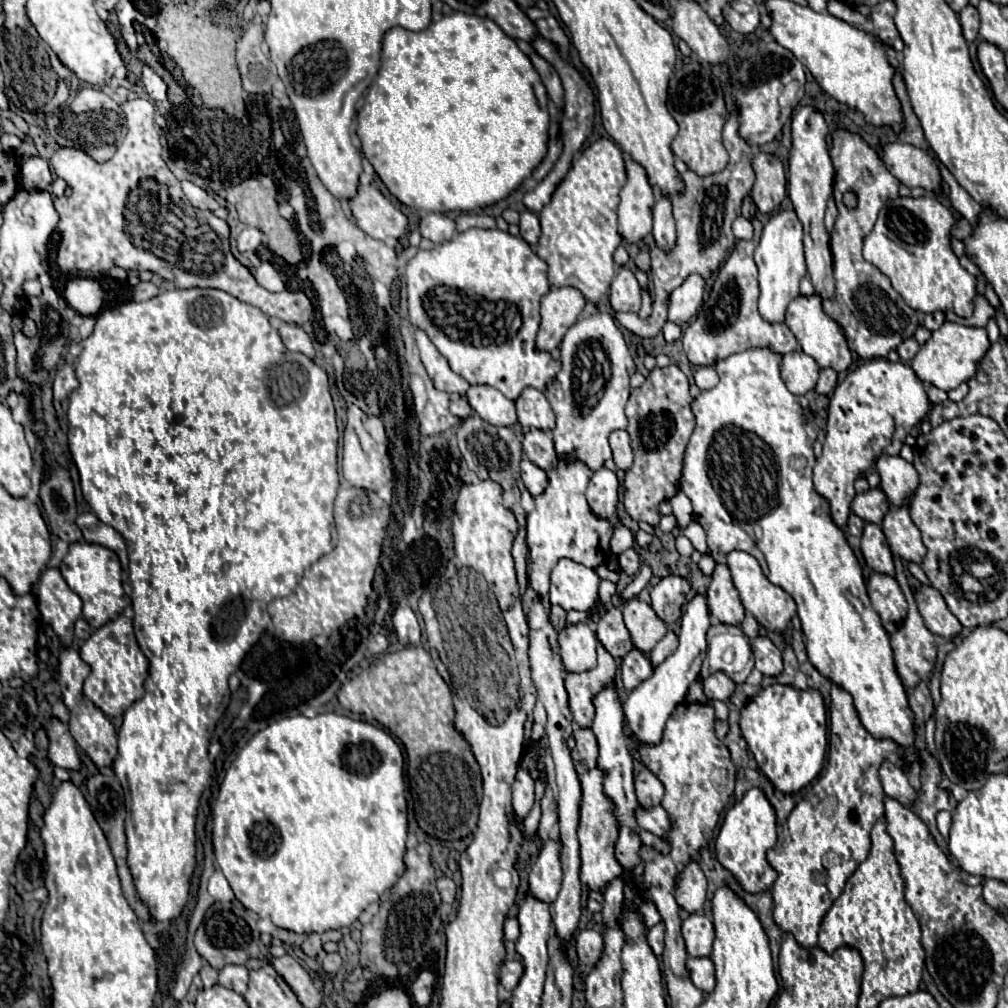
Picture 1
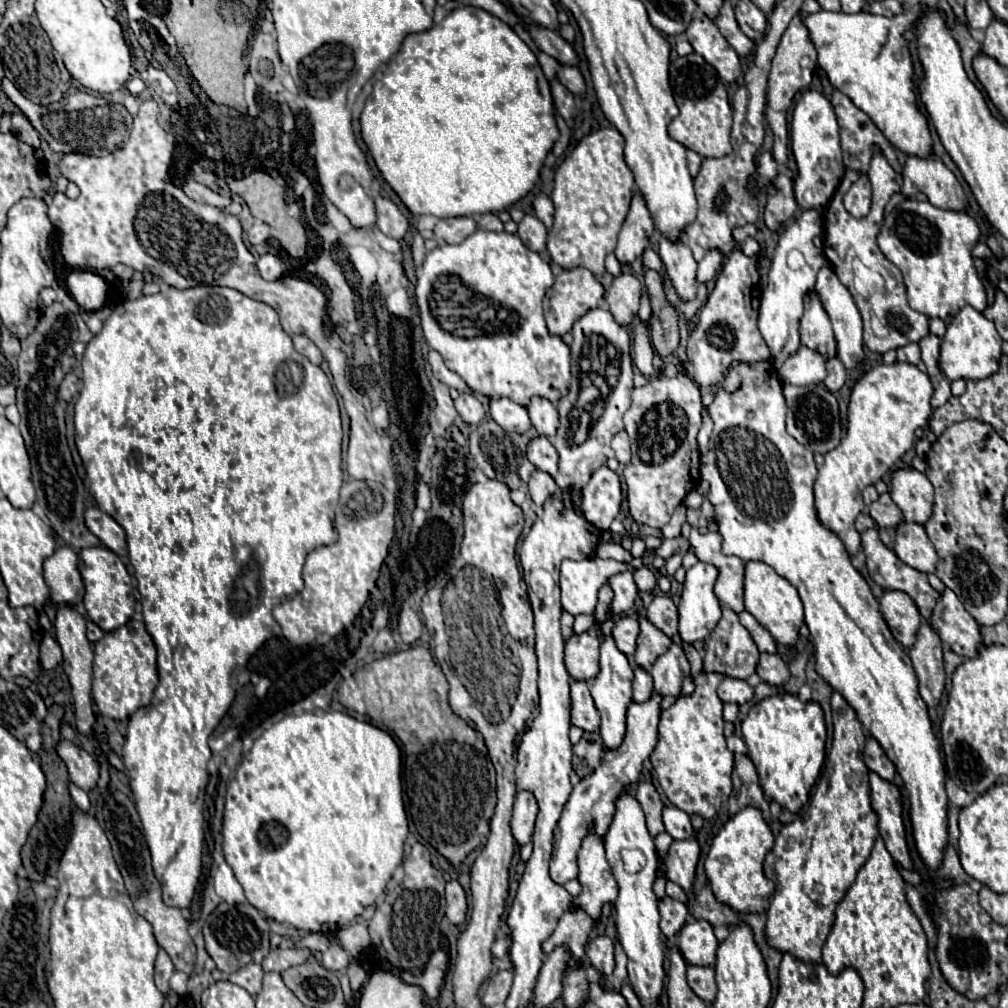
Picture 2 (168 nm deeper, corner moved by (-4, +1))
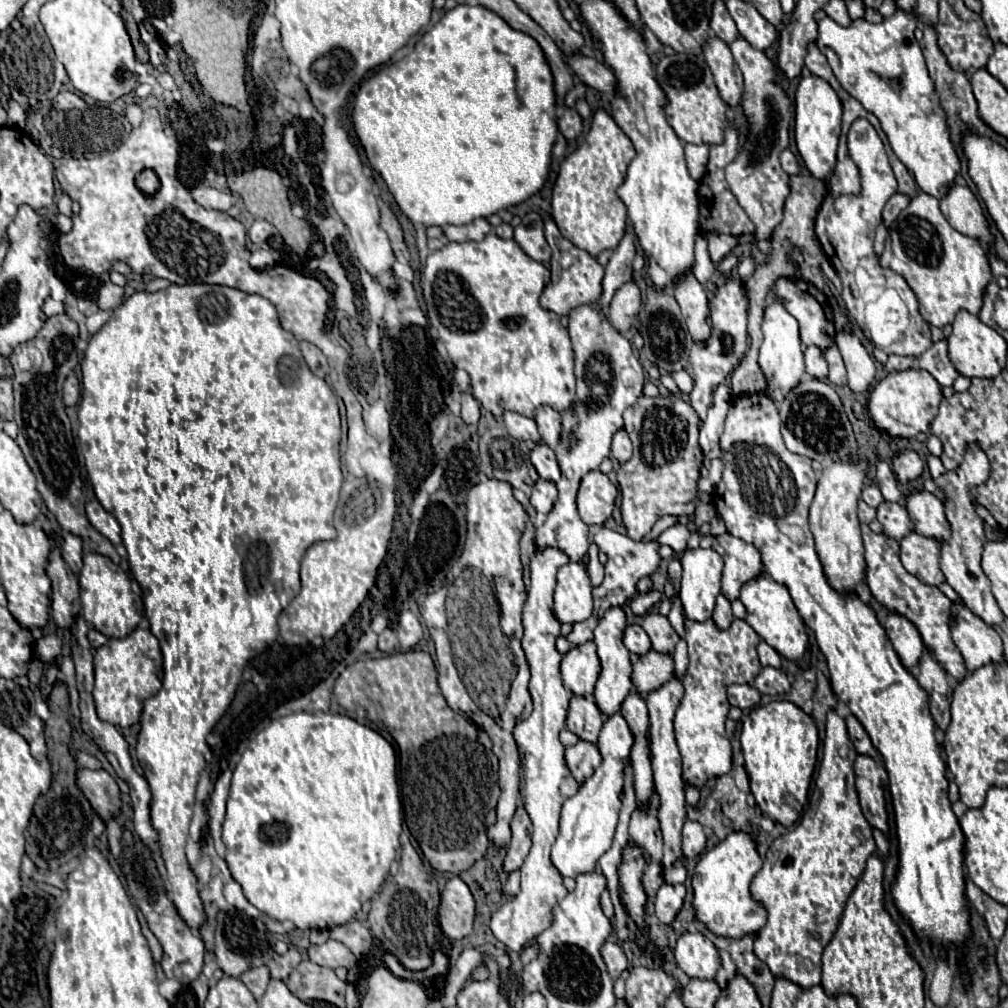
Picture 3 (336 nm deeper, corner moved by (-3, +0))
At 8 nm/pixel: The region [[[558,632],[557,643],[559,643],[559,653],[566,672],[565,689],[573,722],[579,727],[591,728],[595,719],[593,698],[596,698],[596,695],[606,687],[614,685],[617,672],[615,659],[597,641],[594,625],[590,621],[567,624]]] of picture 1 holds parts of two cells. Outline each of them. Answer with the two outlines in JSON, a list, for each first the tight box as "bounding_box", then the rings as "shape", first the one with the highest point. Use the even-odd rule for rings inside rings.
[{"bounding_box":[557,621,597,673],"shape":[[[590,621],[567,624],[558,631],[557,643],[565,672],[581,673],[597,665],[595,628]]]},{"bounding_box":[565,644,617,728],"shape":[[[597,644],[597,665],[581,673],[565,674],[565,689],[568,694],[573,722],[579,727],[591,728],[595,719],[593,698],[606,687],[614,685],[617,665],[612,655]]]}]

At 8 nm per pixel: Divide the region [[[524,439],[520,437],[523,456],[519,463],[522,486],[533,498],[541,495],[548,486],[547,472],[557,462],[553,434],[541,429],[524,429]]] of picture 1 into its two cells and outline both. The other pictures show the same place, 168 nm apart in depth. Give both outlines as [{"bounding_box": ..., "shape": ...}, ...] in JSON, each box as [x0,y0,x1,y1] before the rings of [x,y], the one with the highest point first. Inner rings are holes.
[{"bounding_box":[520,429,557,472],"shape":[[[524,429],[524,439],[520,437],[523,456],[528,457],[529,461],[538,465],[543,471],[549,472],[555,462],[557,454],[553,434],[541,429]]]},{"bounding_box":[519,456,548,498],"shape":[[[521,456],[519,472],[522,476],[522,486],[530,492],[533,498],[541,495],[548,486],[547,471],[543,471],[538,465],[533,464],[528,457]]]}]

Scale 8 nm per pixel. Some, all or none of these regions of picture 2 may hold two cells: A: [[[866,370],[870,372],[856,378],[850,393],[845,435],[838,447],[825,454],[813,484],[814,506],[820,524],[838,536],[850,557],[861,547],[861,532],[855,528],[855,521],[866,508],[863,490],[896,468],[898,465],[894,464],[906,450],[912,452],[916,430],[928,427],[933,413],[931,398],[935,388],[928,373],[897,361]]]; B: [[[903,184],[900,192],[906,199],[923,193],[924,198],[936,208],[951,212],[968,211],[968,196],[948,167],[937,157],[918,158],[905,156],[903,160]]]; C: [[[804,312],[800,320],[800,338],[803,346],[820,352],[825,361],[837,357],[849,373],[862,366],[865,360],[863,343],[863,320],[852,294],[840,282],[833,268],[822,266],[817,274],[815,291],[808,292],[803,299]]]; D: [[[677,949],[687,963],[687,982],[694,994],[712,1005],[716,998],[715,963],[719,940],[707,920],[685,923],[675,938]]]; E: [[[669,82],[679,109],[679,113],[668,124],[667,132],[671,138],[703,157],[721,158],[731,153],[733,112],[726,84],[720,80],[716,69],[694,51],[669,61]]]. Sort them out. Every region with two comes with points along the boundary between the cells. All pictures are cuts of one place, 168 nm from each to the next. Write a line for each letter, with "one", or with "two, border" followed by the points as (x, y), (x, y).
A: one
B: one
C: two, border (815, 291), (831, 324), (837, 356)
D: two, border (687, 965), (692, 963), (695, 965), (712, 965), (714, 967)
E: one

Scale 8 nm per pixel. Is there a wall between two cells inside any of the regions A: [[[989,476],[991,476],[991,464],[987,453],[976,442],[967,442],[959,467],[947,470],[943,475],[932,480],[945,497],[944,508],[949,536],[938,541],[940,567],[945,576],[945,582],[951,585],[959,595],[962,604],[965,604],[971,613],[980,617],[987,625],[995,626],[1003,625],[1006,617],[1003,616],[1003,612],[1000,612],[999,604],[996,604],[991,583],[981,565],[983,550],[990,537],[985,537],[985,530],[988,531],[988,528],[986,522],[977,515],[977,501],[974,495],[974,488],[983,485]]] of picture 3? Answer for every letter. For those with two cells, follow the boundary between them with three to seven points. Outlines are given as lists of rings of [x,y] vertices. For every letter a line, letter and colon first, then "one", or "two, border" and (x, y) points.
A: one

